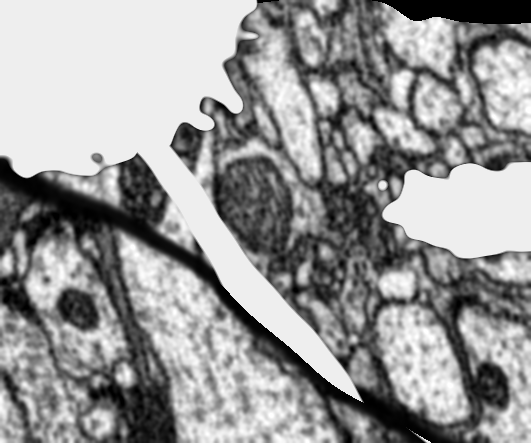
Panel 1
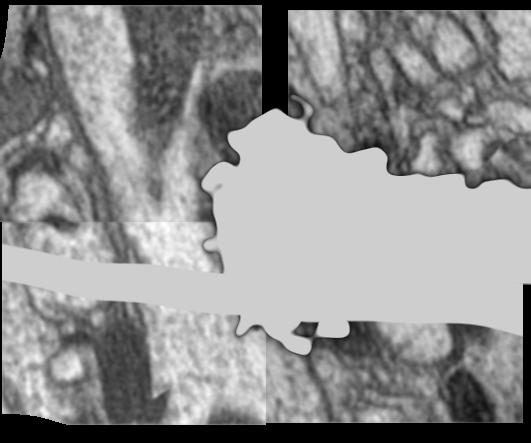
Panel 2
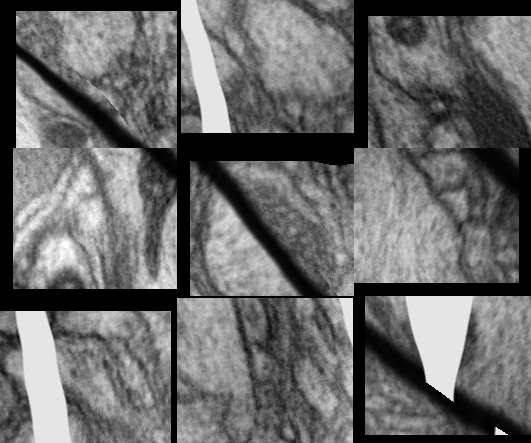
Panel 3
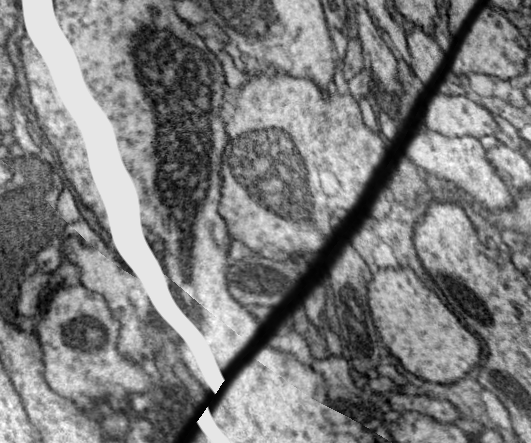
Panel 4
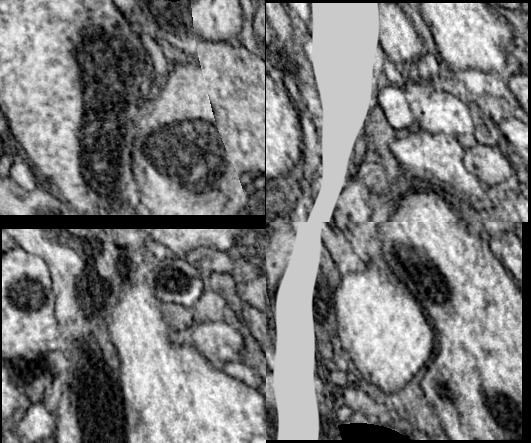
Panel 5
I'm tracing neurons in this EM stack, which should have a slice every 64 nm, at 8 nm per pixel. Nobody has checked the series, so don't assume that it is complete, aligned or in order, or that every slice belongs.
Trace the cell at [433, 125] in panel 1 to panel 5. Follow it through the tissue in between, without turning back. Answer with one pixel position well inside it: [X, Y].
[394, 32]

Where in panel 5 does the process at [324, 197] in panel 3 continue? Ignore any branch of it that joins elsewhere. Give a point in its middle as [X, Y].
[124, 1]

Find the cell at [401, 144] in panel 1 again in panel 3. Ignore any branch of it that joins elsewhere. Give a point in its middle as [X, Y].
[316, 391]

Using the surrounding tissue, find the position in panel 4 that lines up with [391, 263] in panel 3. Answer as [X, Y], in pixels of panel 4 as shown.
[266, 427]

